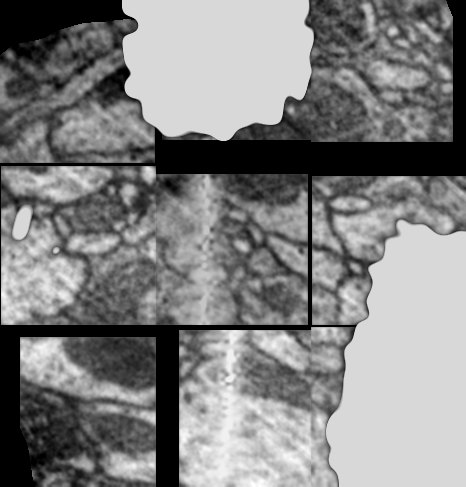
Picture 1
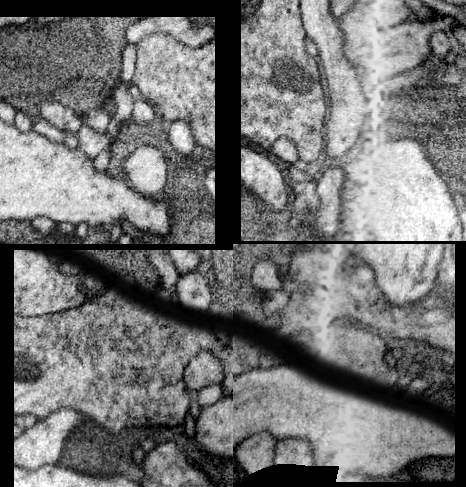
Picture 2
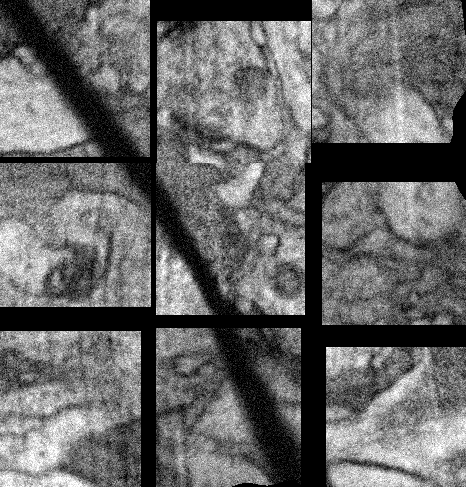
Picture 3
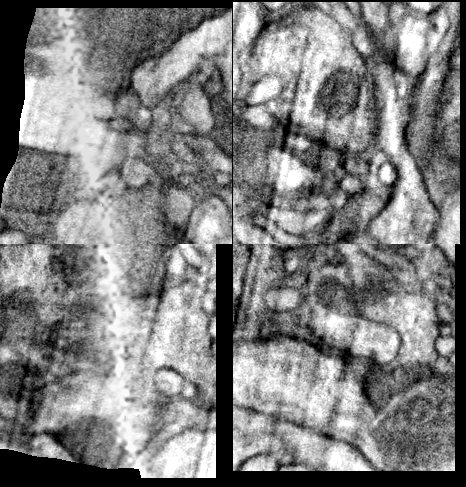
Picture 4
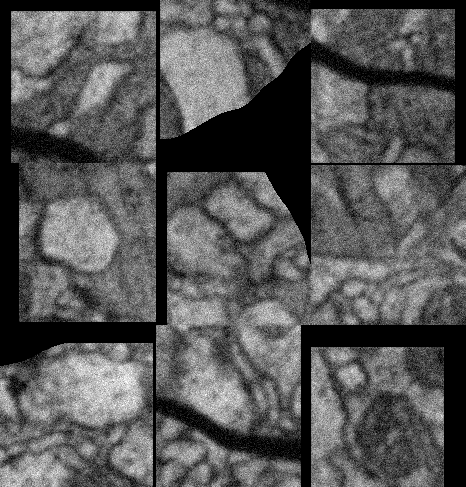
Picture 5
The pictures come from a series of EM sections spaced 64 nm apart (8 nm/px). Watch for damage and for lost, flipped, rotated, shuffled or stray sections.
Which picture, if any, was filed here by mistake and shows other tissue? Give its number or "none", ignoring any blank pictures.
1

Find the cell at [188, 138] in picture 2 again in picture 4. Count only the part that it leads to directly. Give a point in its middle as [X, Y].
[269, 86]

